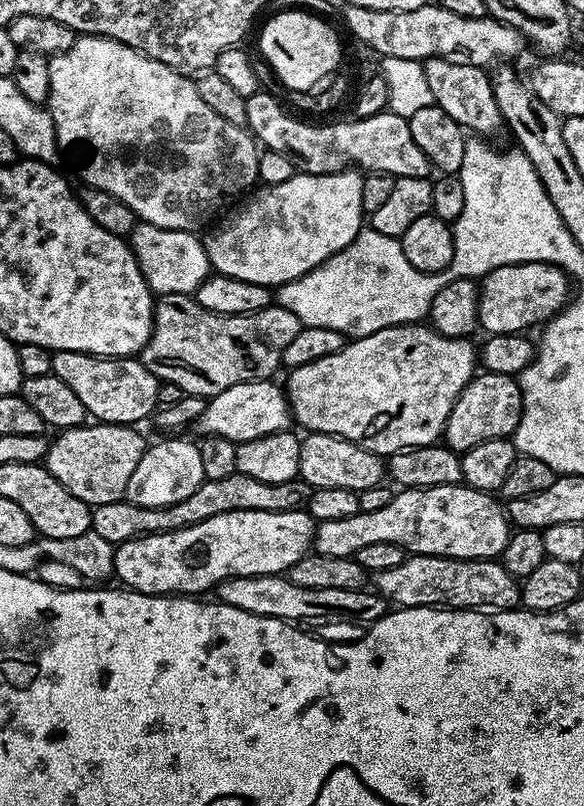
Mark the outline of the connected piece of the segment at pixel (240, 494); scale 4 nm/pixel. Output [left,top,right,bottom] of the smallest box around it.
[91,472,312,546]

